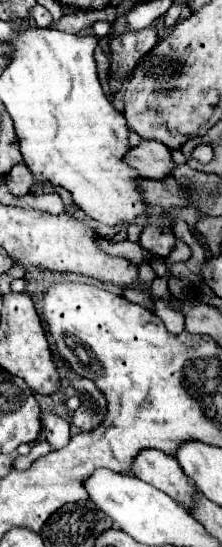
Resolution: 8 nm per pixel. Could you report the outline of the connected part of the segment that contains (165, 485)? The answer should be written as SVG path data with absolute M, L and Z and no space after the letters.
M149 448L141 450L131 464L131 472L139 480L149 482L161 492L169 494L173 500L177 500L185 508L191 506L195 486L183 474L179 462L173 456L161 450L149 450Z

